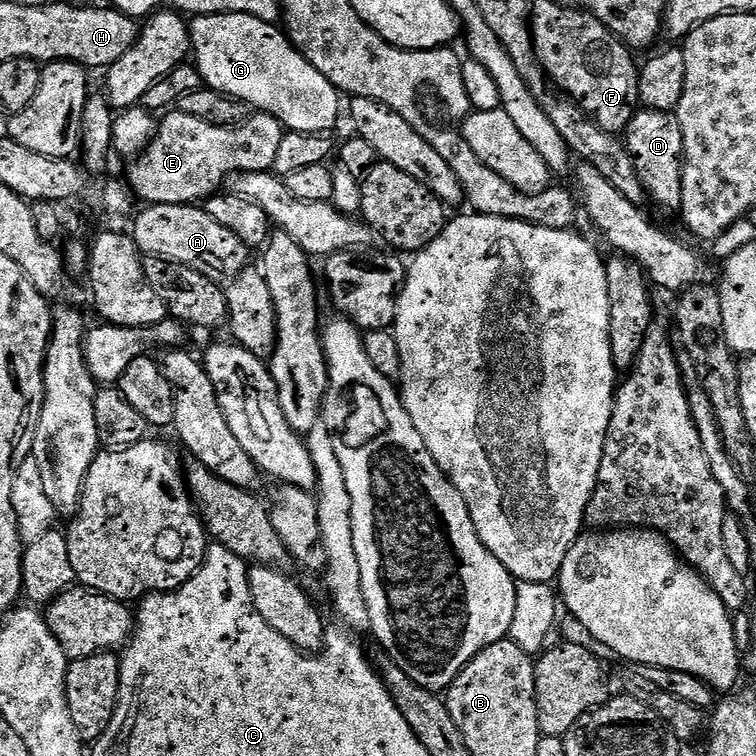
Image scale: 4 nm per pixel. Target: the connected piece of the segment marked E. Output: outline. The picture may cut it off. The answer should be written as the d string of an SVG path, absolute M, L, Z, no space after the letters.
M172 110L163 117L164 121L155 125L152 138L139 156L131 161L126 175L126 183L131 195L145 205L150 204L190 204L203 202L217 195L225 187L226 181L237 172L270 172L274 157L286 131L278 118L268 112L257 111L239 126L228 127L212 123L201 115Z

